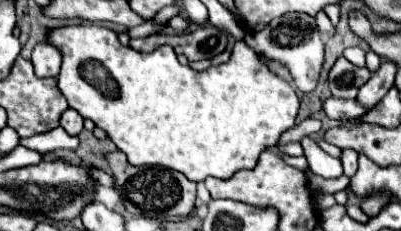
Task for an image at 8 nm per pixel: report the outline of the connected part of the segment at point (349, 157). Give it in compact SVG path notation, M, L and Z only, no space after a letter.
M343 150L341 162L343 162L345 176L351 178L351 176L357 172L357 152L355 152L355 150Z

